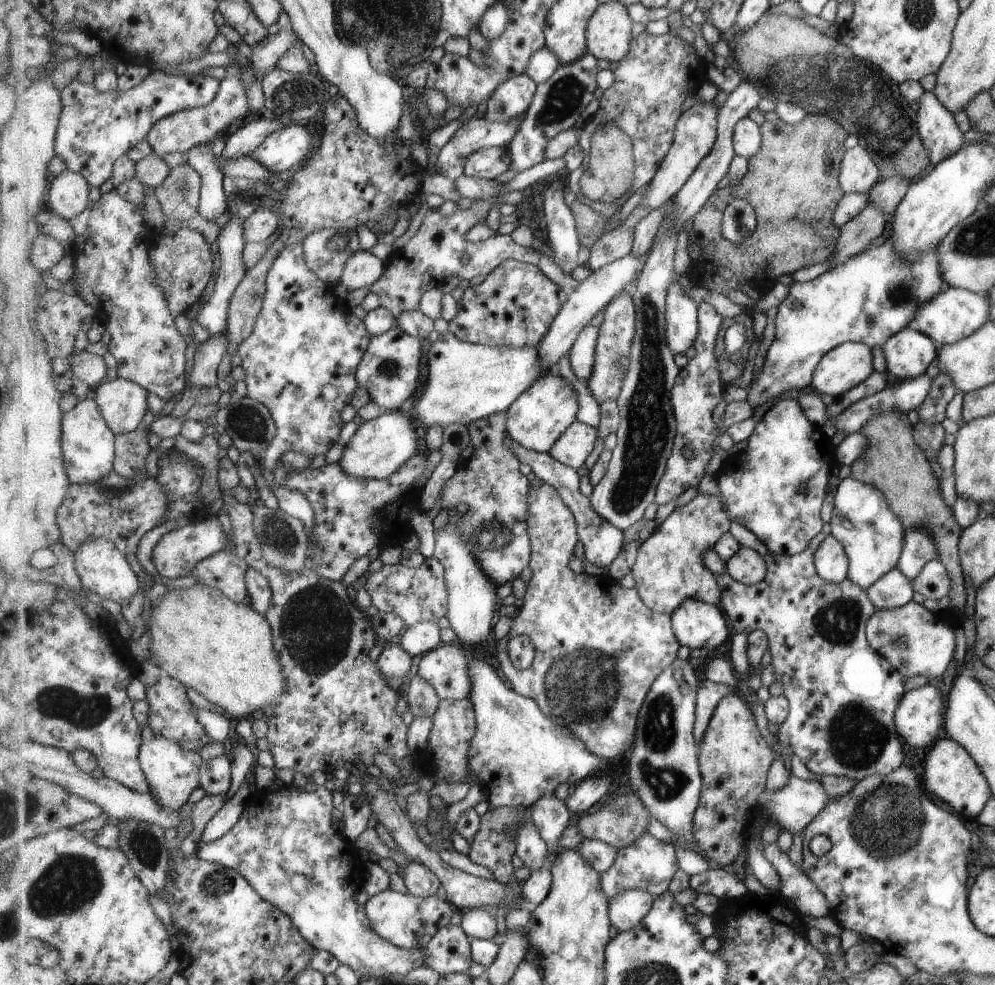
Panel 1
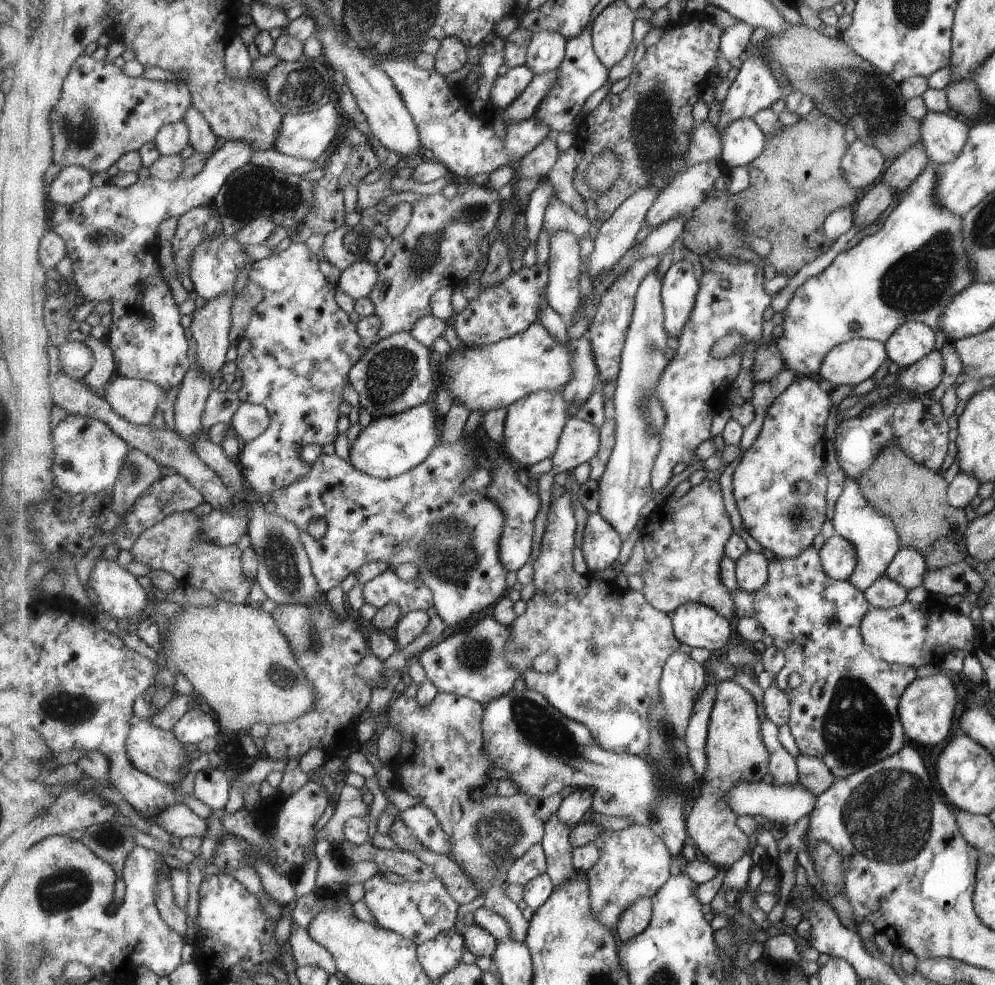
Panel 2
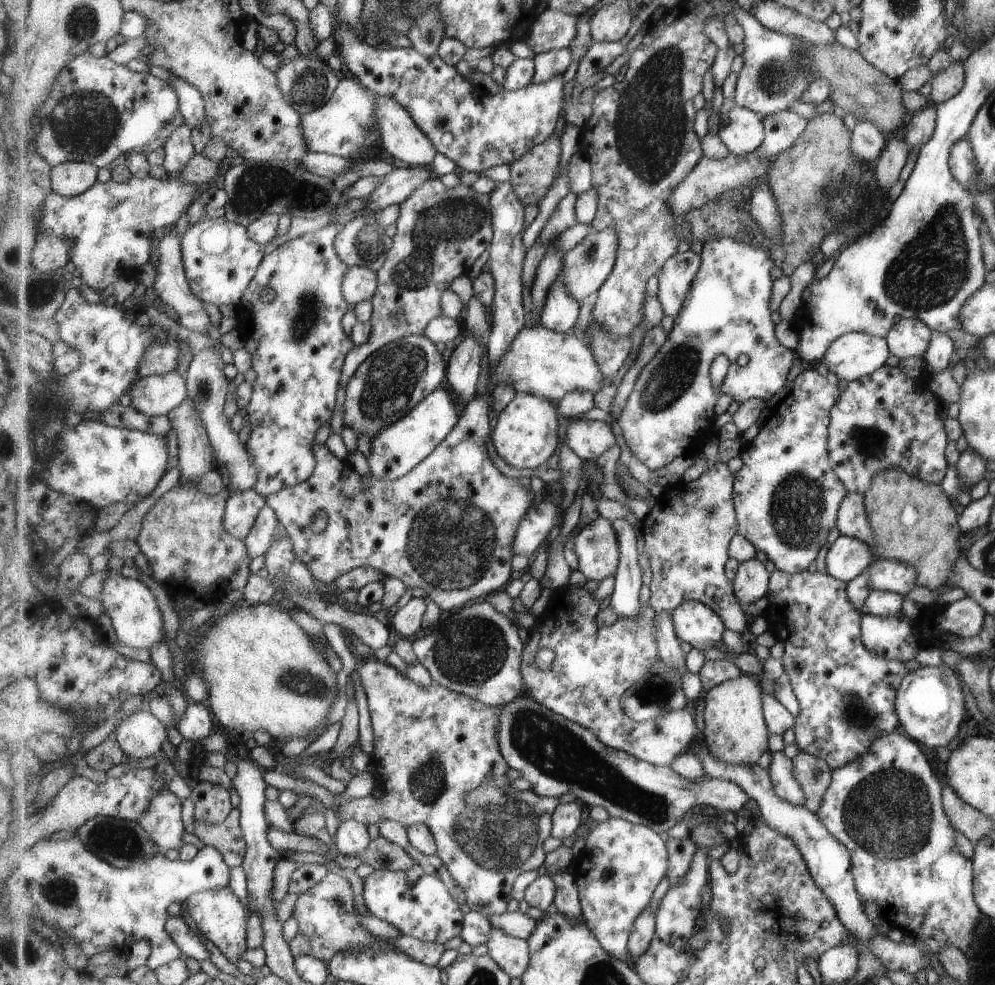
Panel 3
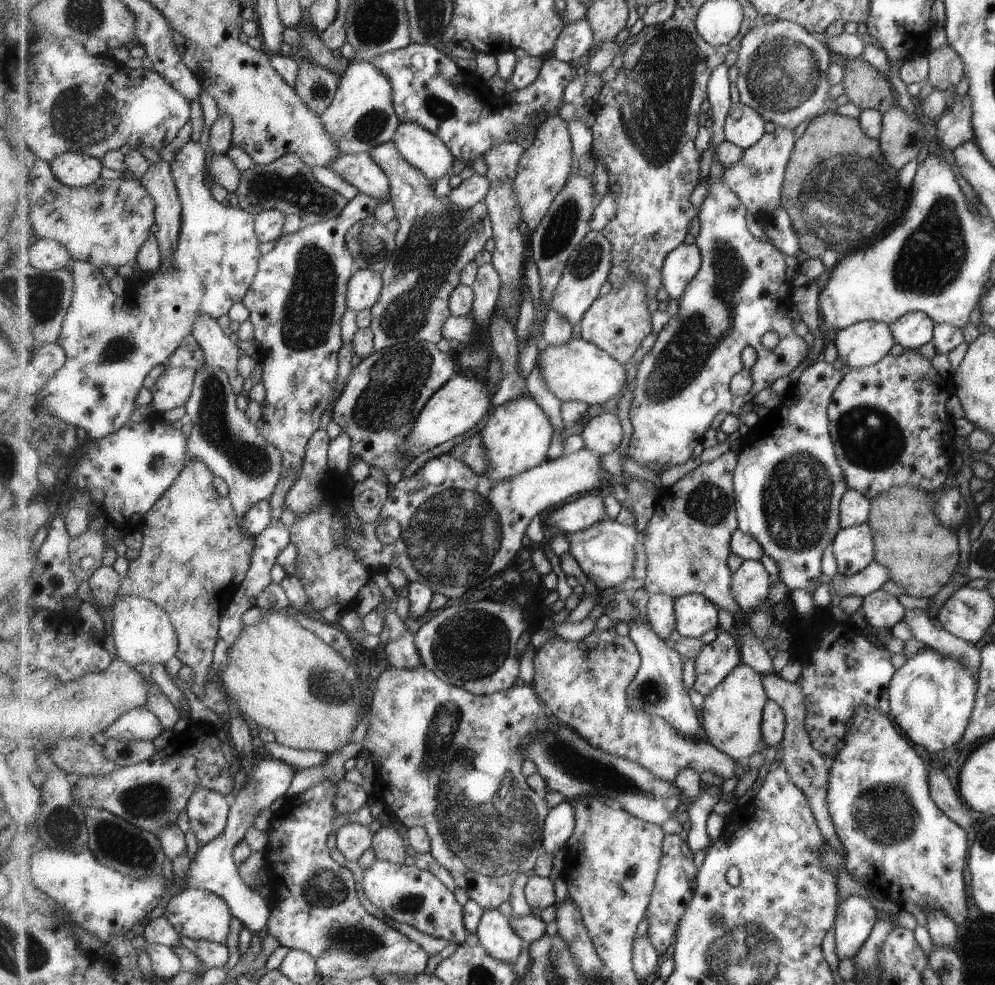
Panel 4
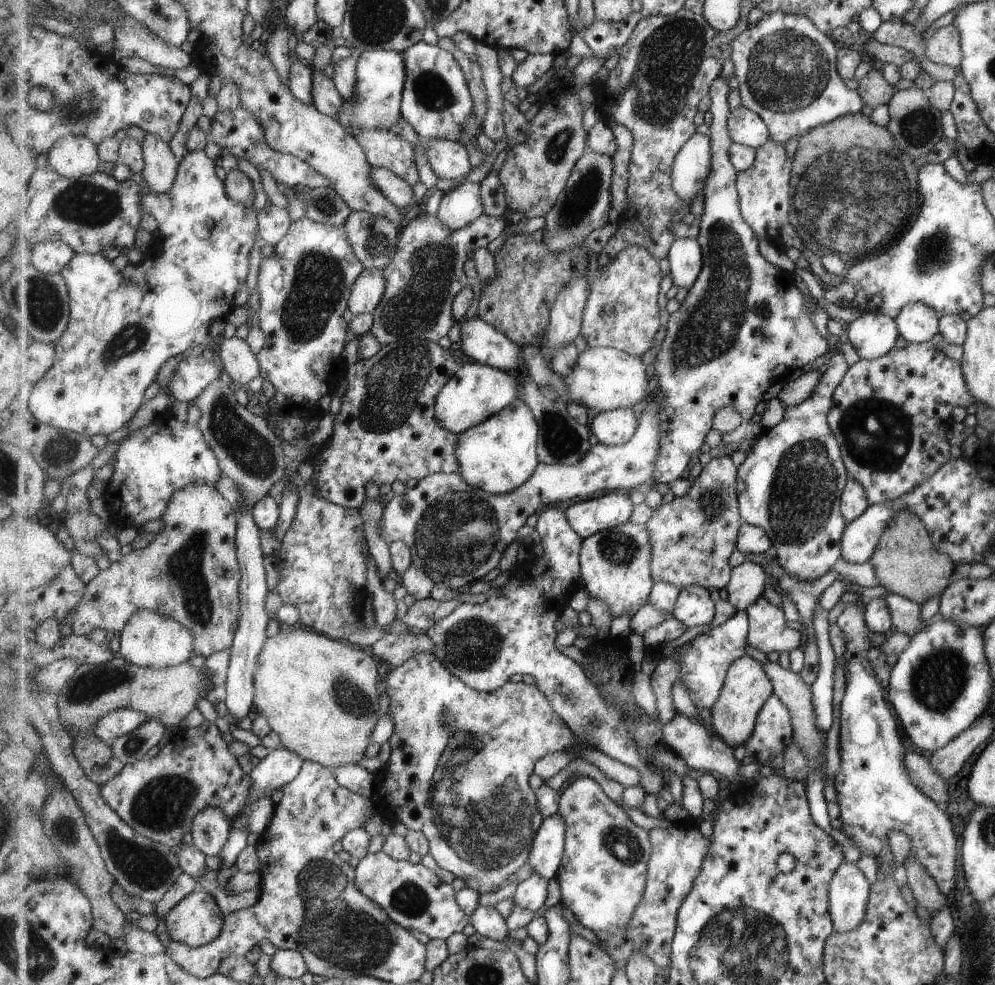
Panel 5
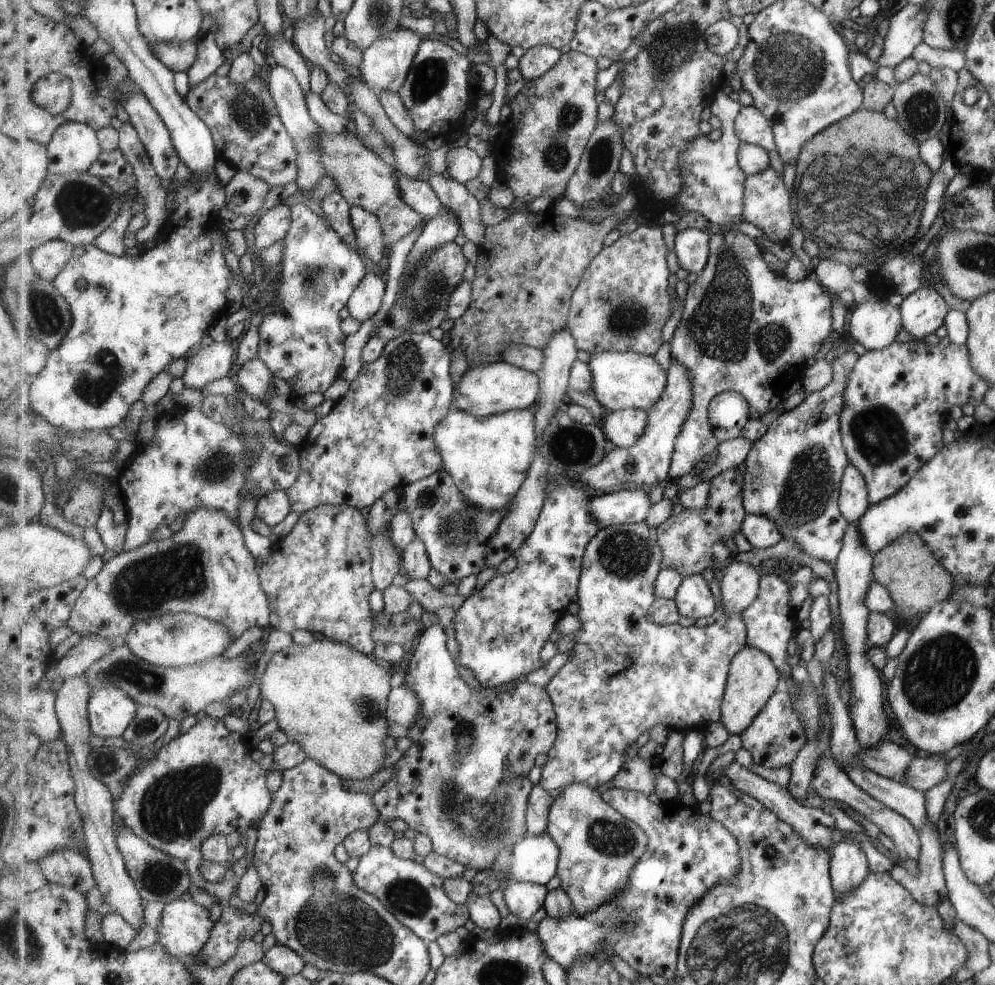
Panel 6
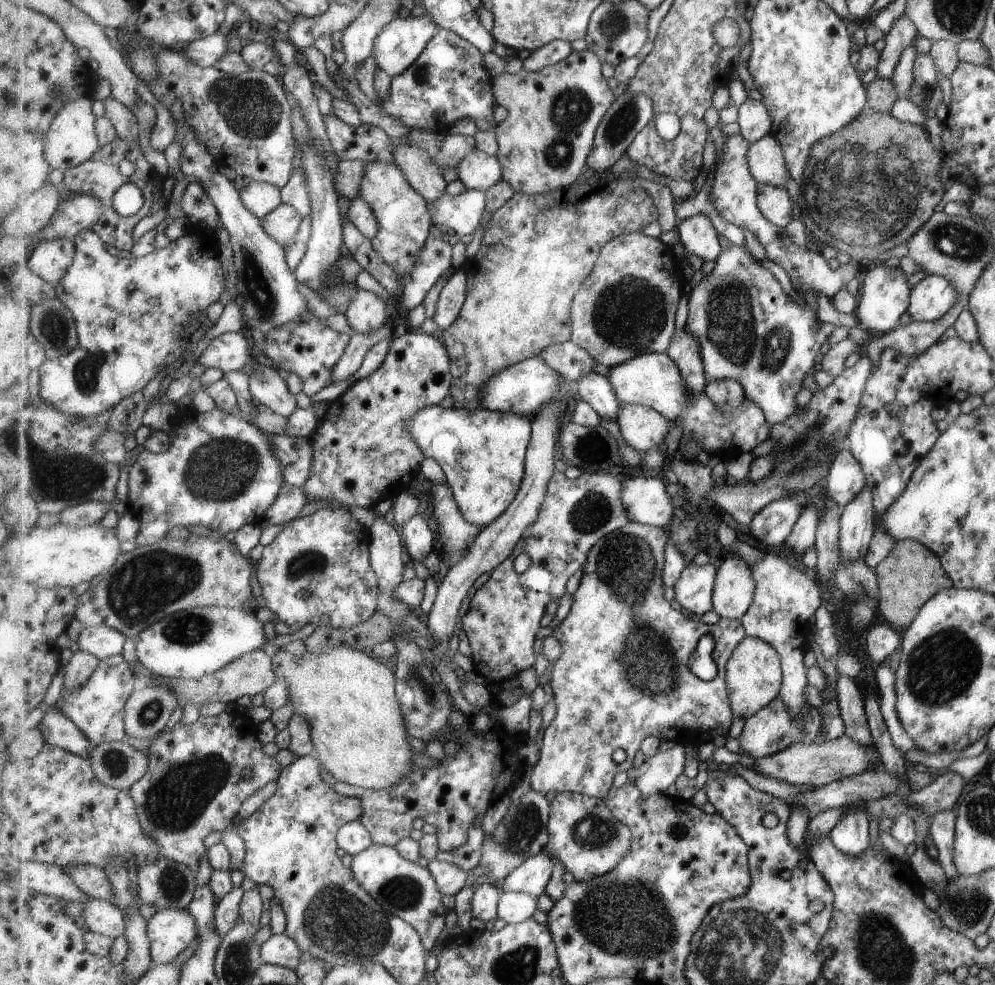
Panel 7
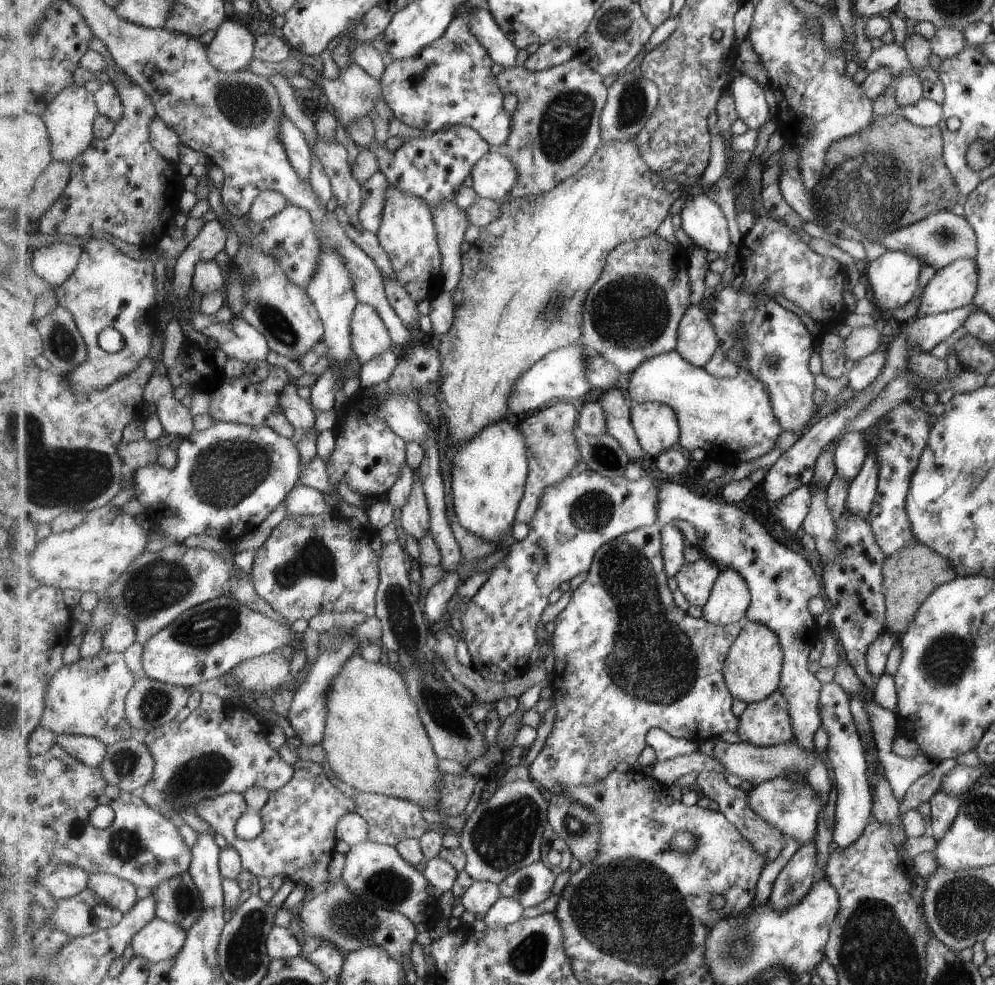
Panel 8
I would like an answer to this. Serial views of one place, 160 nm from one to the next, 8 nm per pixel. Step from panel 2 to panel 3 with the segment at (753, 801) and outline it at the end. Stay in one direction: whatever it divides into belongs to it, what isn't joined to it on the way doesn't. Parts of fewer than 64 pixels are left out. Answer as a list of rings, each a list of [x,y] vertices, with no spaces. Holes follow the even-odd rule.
[[[528,693],[520,695],[515,701],[505,705],[505,712],[499,716],[499,742],[501,751],[511,769],[517,770],[523,779],[532,785],[532,792],[545,797],[560,797],[566,793],[573,793],[576,800],[585,807],[601,806],[609,816],[623,818],[628,822],[653,828],[658,834],[671,830],[675,824],[683,820],[683,816],[695,806],[709,805],[725,811],[730,816],[747,814],[745,806],[749,796],[737,782],[704,778],[691,782],[677,773],[671,766],[657,766],[632,756],[629,752],[605,745],[589,728],[583,728],[575,721],[567,720],[563,716],[545,708],[535,701]]]

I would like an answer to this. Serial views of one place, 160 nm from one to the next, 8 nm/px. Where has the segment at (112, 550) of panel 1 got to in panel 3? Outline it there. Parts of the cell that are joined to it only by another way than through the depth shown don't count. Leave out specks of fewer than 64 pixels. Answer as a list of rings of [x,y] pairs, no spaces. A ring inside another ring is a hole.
[[[112,571],[111,576],[105,580],[101,592],[103,610],[111,616],[112,625],[118,634],[119,642],[129,648],[149,650],[157,642],[165,642],[163,629],[163,612],[157,604],[155,594],[139,580],[125,578],[119,571]]]

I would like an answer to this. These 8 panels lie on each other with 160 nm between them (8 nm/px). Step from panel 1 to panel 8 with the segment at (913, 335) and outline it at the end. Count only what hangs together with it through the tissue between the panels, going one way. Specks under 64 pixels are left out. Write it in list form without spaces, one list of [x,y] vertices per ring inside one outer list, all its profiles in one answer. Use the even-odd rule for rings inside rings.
[[[957,259],[947,267],[937,269],[918,293],[917,317],[944,313],[971,304],[976,294],[975,261]]]

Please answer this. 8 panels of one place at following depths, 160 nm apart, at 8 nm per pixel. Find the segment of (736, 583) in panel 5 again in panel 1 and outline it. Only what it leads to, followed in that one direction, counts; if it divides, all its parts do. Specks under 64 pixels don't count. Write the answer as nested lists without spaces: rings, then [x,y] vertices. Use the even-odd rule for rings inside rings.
[[[741,548],[729,562],[726,563],[727,573],[738,582],[745,585],[761,583],[768,574],[768,565],[764,556],[757,550]]]

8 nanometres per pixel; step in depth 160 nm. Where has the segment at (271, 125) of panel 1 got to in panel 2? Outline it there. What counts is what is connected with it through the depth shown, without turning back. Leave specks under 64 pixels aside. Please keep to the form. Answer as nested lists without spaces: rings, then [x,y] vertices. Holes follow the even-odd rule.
[[[226,141],[207,159],[206,167],[193,178],[162,181],[149,177],[126,189],[107,182],[100,187],[93,187],[85,198],[75,204],[51,205],[50,230],[60,234],[68,245],[68,256],[71,258],[74,273],[72,284],[78,295],[87,301],[98,303],[106,300],[111,304],[113,319],[106,339],[114,352],[118,376],[156,382],[164,388],[164,392],[169,392],[171,388],[177,388],[183,383],[185,375],[194,363],[187,351],[191,340],[185,336],[187,330],[181,324],[179,306],[157,264],[157,254],[153,248],[157,240],[157,228],[166,218],[181,218],[195,207],[213,205],[229,176],[249,163],[253,153],[252,144],[247,141]]]

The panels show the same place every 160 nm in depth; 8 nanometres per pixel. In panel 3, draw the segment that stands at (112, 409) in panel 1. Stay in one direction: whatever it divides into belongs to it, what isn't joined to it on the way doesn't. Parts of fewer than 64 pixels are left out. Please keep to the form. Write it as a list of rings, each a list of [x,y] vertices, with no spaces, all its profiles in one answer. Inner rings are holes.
[[[177,371],[168,374],[149,376],[141,378],[131,388],[129,393],[132,397],[131,405],[148,416],[169,415],[188,399],[189,386],[186,376],[180,376]]]

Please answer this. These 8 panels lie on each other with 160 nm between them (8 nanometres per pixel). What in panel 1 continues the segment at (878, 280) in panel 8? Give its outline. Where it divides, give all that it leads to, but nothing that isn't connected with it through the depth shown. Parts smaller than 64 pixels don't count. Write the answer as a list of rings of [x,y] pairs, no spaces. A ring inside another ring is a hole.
[[[847,341],[823,355],[815,371],[812,388],[821,395],[838,398],[863,382],[872,368],[871,348]]]

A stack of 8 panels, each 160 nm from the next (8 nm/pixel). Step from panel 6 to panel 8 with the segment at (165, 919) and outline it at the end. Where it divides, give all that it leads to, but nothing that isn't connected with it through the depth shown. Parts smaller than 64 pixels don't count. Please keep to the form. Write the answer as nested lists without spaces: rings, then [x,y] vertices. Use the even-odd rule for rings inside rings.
[[[156,916],[133,937],[131,944],[135,955],[157,964],[161,960],[175,959],[187,936],[185,927]]]

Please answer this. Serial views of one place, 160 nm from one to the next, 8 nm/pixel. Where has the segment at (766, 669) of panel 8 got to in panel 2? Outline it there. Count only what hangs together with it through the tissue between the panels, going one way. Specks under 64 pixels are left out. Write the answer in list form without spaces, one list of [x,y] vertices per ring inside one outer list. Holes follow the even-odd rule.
[[[726,679],[718,684],[718,695],[710,718],[708,765],[703,774],[700,795],[687,814],[688,836],[701,856],[725,870],[741,860],[751,846],[751,838],[738,825],[739,815],[731,812],[726,797],[741,783],[759,783],[770,777],[772,754],[764,743],[763,718],[749,690]]]

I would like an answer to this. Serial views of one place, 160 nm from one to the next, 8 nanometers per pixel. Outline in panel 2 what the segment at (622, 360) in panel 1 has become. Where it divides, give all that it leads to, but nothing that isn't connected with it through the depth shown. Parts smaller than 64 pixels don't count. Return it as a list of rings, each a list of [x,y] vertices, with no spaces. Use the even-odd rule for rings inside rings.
[[[655,255],[646,259],[639,259],[629,267],[620,277],[608,288],[608,291],[599,299],[598,311],[593,318],[593,322],[587,331],[587,336],[591,338],[596,363],[599,369],[599,378],[606,385],[620,375],[622,367],[622,356],[628,339],[628,330],[632,324],[632,318],[636,307],[636,294],[640,287],[640,282],[656,269],[661,262],[663,255]]]

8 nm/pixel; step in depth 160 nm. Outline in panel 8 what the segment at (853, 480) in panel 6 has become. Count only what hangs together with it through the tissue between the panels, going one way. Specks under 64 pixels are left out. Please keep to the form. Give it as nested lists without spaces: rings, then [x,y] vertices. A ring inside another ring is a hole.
[[[851,431],[841,435],[834,448],[833,462],[837,476],[842,479],[853,480],[860,472],[867,456],[867,442],[861,431]]]

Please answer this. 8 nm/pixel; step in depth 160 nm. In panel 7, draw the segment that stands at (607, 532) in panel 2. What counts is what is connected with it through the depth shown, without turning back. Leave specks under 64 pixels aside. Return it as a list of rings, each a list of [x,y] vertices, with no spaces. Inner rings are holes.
[[[631,521],[623,525],[615,532],[600,538],[595,546],[588,552],[588,559],[584,568],[581,570],[583,573],[580,580],[578,589],[573,596],[573,605],[568,616],[563,620],[560,625],[555,628],[553,636],[559,640],[562,646],[560,657],[553,662],[552,672],[552,687],[554,699],[557,703],[557,712],[555,718],[550,722],[550,725],[540,734],[542,747],[540,749],[540,759],[534,766],[531,774],[531,788],[536,791],[549,794],[549,792],[562,793],[563,791],[573,791],[576,793],[584,794],[585,796],[597,797],[604,799],[609,791],[613,788],[613,778],[619,772],[625,772],[633,768],[635,756],[641,748],[641,742],[647,736],[656,736],[659,740],[673,741],[676,743],[684,744],[685,746],[693,745],[700,747],[702,744],[710,743],[719,738],[719,736],[726,736],[733,724],[734,712],[730,701],[728,691],[728,662],[735,652],[736,648],[740,646],[741,642],[748,636],[746,628],[744,627],[742,619],[728,619],[720,618],[714,625],[704,624],[702,621],[691,622],[687,620],[681,611],[674,611],[665,602],[659,598],[659,593],[665,590],[663,580],[663,567],[666,561],[666,552],[669,542],[669,532],[667,528],[656,527],[655,525],[644,525],[637,521]],[[710,634],[716,640],[716,649],[713,653],[713,658],[717,663],[717,676],[710,681],[703,681],[697,678],[691,670],[689,670],[689,658],[699,640]],[[622,748],[626,752],[626,759],[622,763],[617,763],[613,760],[613,754]]]

